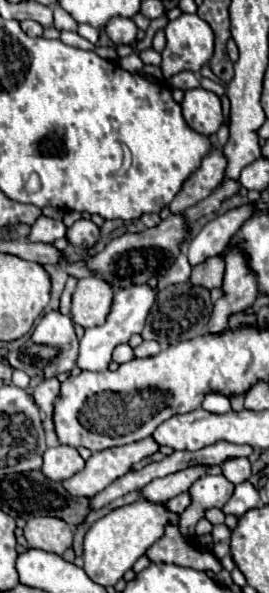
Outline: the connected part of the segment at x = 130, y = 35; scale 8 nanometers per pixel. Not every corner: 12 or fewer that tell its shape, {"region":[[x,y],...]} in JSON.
{"region":[[112,18],[106,34],[114,44],[134,44],[132,18]]}

